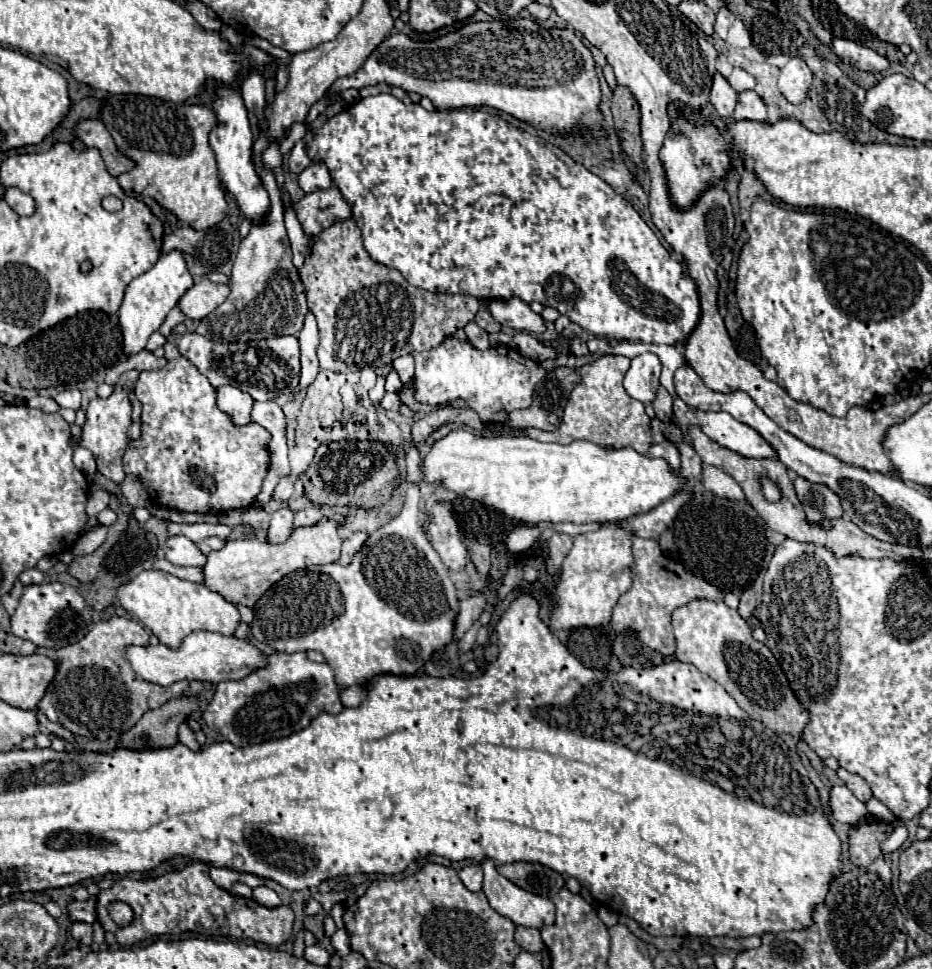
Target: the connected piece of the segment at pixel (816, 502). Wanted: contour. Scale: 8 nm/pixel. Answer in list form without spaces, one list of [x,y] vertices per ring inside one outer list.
[[[799,477],[799,479],[795,479],[795,491],[803,503],[807,523],[815,525],[823,519],[831,521],[831,519],[839,519],[843,515],[841,501],[833,491],[829,491],[829,487],[809,483],[807,479]]]

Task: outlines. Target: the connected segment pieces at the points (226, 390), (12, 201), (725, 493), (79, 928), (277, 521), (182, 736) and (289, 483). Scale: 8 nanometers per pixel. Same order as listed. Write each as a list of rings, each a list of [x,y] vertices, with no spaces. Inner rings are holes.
[[[219,387],[217,389],[217,407],[229,415],[233,415],[233,423],[245,425],[251,423],[251,407],[253,399],[249,393],[237,387]]]
[[[9,187],[5,191],[5,197],[3,199],[9,203],[9,207],[17,215],[33,215],[35,213],[35,201],[33,201],[33,197],[27,195],[27,193],[23,193],[23,191],[19,191],[19,189]]]
[[[705,469],[703,471],[703,485],[705,485],[705,489],[715,491],[719,497],[725,497],[729,501],[739,501],[739,503],[745,501],[745,491],[741,489],[741,485],[721,469],[711,469],[709,473]]]
[[[71,923],[71,935],[81,945],[91,945],[93,943],[93,929],[91,929],[89,923]]]
[[[283,507],[271,515],[271,527],[267,531],[267,539],[271,545],[283,543],[293,531],[293,511]]]
[[[181,723],[181,725],[179,725],[179,741],[181,741],[183,745],[187,745],[191,751],[197,751],[197,749],[199,749],[199,743],[197,743],[197,739],[195,739],[195,733],[193,733],[193,729],[191,729],[187,723]]]
[[[287,475],[277,483],[277,487],[273,491],[273,499],[275,501],[287,501],[293,495],[293,491],[295,491],[295,479],[291,475]]]

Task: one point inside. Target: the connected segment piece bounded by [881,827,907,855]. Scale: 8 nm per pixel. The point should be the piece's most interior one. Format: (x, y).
(893, 842)

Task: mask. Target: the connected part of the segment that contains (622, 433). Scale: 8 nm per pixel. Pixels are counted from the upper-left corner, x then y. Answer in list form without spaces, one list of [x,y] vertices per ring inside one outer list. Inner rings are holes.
[[[603,355],[589,365],[579,367],[581,383],[569,397],[561,425],[555,431],[521,429],[523,435],[549,441],[549,443],[571,443],[575,439],[593,441],[611,447],[633,447],[637,453],[647,453],[651,447],[651,419],[645,415],[643,405],[629,397],[623,389],[623,377],[629,369],[629,359],[623,355]]]

